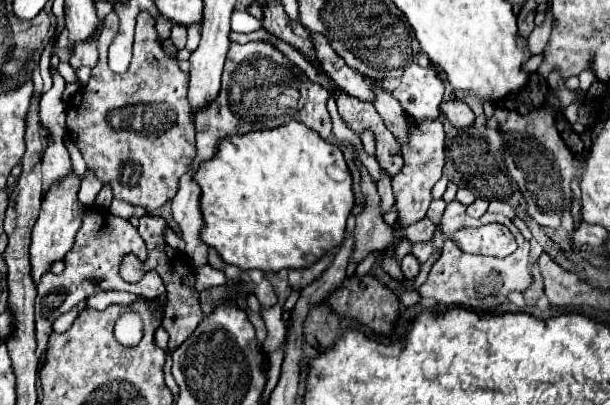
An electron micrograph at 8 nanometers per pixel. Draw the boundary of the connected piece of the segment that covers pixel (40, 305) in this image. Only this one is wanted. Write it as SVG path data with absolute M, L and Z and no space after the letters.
M87 208L83 214L81 228L75 236L73 248L67 252L63 258L65 270L61 274L51 274L47 272L39 282L37 282L37 298L35 298L35 322L37 322L37 344L39 344L39 356L43 348L47 348L49 334L53 332L53 322L57 316L69 312L75 304L87 300L89 296L105 290L125 290L135 296L147 298L147 300L157 300L159 296L165 294L165 284L163 280L159 282L159 274L155 270L145 272L145 276L129 284L119 276L119 266L123 262L125 254L135 254L139 260L147 260L147 248L143 244L143 238L139 236L137 228L115 214L111 214L107 208Z

